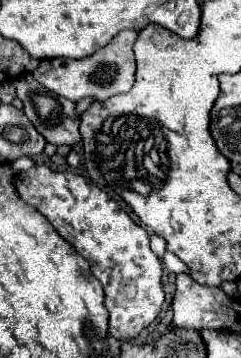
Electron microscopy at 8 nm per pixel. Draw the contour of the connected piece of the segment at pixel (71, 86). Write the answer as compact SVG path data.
M125 29L117 33L101 51L93 53L85 59L43 59L39 67L33 71L33 77L47 87L49 91L77 103L85 97L91 97L95 101L105 101L113 95L127 93L135 81L135 57L133 57L133 45L135 45L137 33L131 29Z

